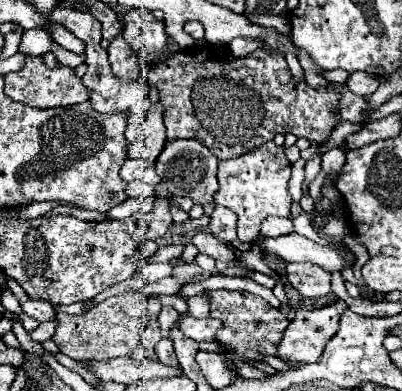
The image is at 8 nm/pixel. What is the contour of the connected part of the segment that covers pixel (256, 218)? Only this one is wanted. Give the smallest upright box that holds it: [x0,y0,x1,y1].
[215,141,291,241]

